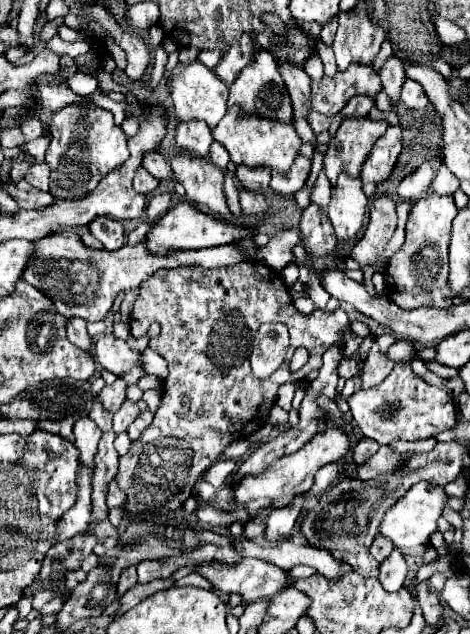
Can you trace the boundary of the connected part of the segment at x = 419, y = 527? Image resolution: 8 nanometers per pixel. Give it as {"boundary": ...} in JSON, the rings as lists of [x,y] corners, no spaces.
{"boundary":[[[425,481],[415,483],[383,517],[379,533],[389,537],[395,547],[401,551],[415,551],[429,543],[429,537],[437,531],[437,521],[443,517],[443,509],[449,501],[445,487],[441,485],[425,485]]]}

